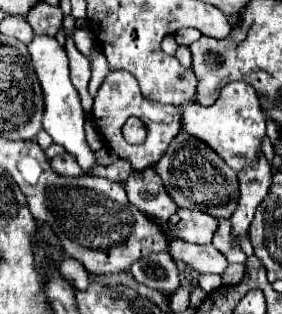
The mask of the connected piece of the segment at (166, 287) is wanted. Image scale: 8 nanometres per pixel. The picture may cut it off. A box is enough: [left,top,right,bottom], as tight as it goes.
[130,253,180,295]

